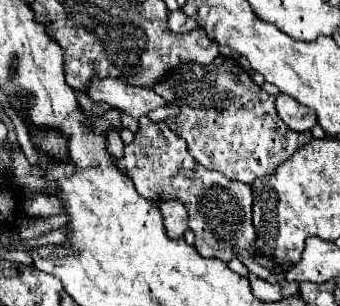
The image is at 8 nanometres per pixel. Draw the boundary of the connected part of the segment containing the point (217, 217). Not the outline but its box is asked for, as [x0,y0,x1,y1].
[118,116,256,262]

